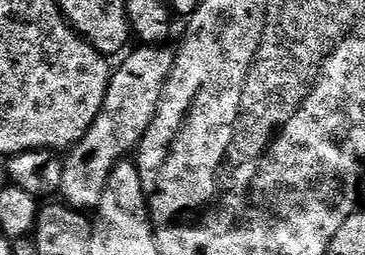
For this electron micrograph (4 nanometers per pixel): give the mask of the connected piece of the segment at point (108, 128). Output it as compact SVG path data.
M161 44L142 45L135 53L127 52L111 72L100 115L96 115L84 139L77 141L68 150L62 162L64 175L60 178L58 193L71 209L97 210L104 195L104 187L108 183L108 175L123 159L129 158L144 139L158 105L162 102L162 92L166 90L166 83L170 80L176 56L173 48L162 48L166 47Z

